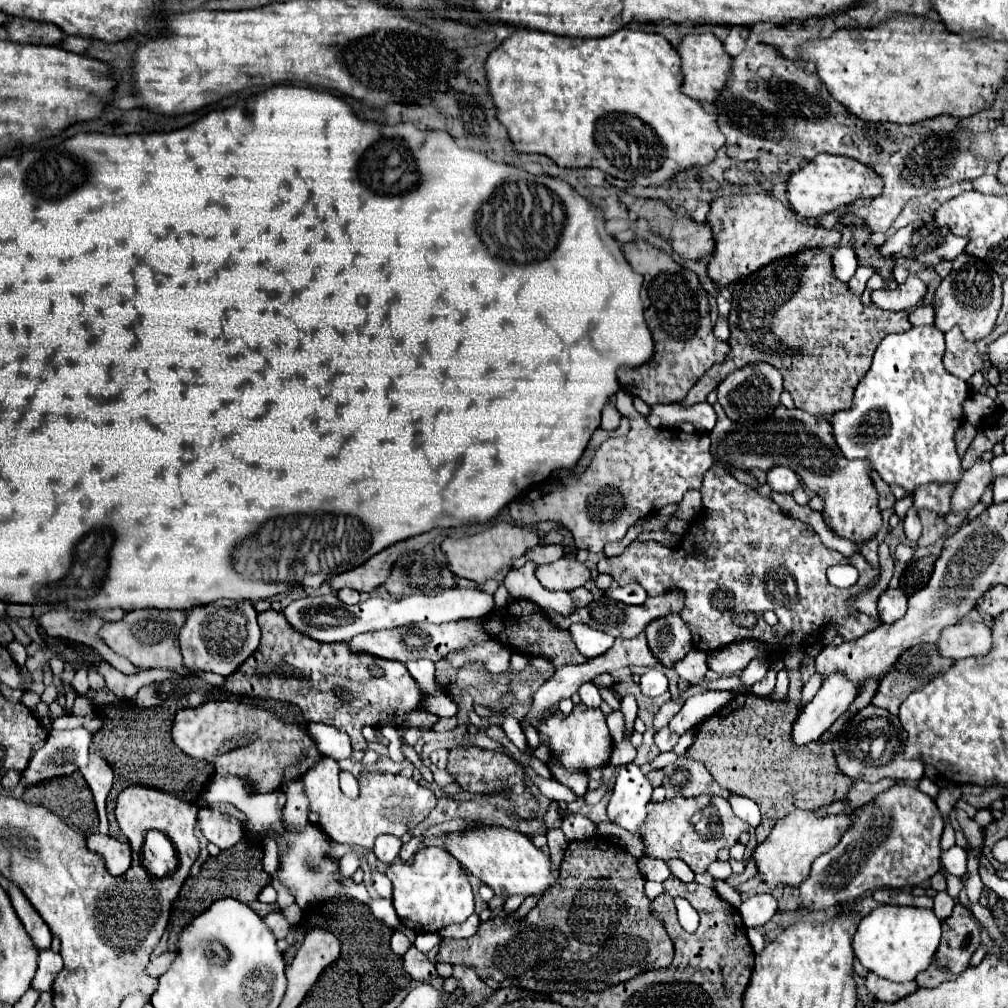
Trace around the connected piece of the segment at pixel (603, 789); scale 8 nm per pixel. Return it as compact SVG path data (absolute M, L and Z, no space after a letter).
M604 781L596 791L588 791L586 795L584 795L584 801L588 803L588 805L596 805L608 791L612 789L612 785L610 785L610 781Z

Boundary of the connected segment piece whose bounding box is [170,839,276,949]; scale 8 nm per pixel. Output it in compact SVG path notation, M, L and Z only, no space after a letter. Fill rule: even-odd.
M240 841L236 847L222 851L218 857L210 857L204 861L198 877L194 881L190 881L190 877L186 879L186 883L182 885L176 901L174 901L174 915L172 915L172 935L170 935L170 947L174 949L174 941L176 935L182 931L182 927L186 927L186 923L200 915L202 911L208 909L210 903L214 903L220 897L236 897L242 903L246 903L248 907L252 907L256 913L260 913L262 917L268 915L268 911L272 909L272 905L262 905L262 903L276 903L276 891L270 883L270 875L262 869L260 865L262 861L262 849L250 841ZM262 889L262 891L260 891ZM260 893L260 895L258 895ZM260 901L262 903L260 903Z

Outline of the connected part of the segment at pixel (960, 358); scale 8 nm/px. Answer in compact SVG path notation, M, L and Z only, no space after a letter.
M958 327L946 333L944 367L952 375L968 381L976 371L984 371L984 365L986 365L986 357L978 353L978 347L974 343L968 343L968 339L964 339Z

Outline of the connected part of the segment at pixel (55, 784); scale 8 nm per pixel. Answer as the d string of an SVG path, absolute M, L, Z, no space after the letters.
M78 771L74 775L56 777L56 779L40 783L38 787L26 789L22 793L22 801L36 803L36 805L50 809L54 815L58 815L64 823L72 825L72 829L80 831L84 837L98 833L98 815L96 815L96 807L94 807L94 797L92 797L92 791L90 791L88 783L84 781L82 773L78 773Z

